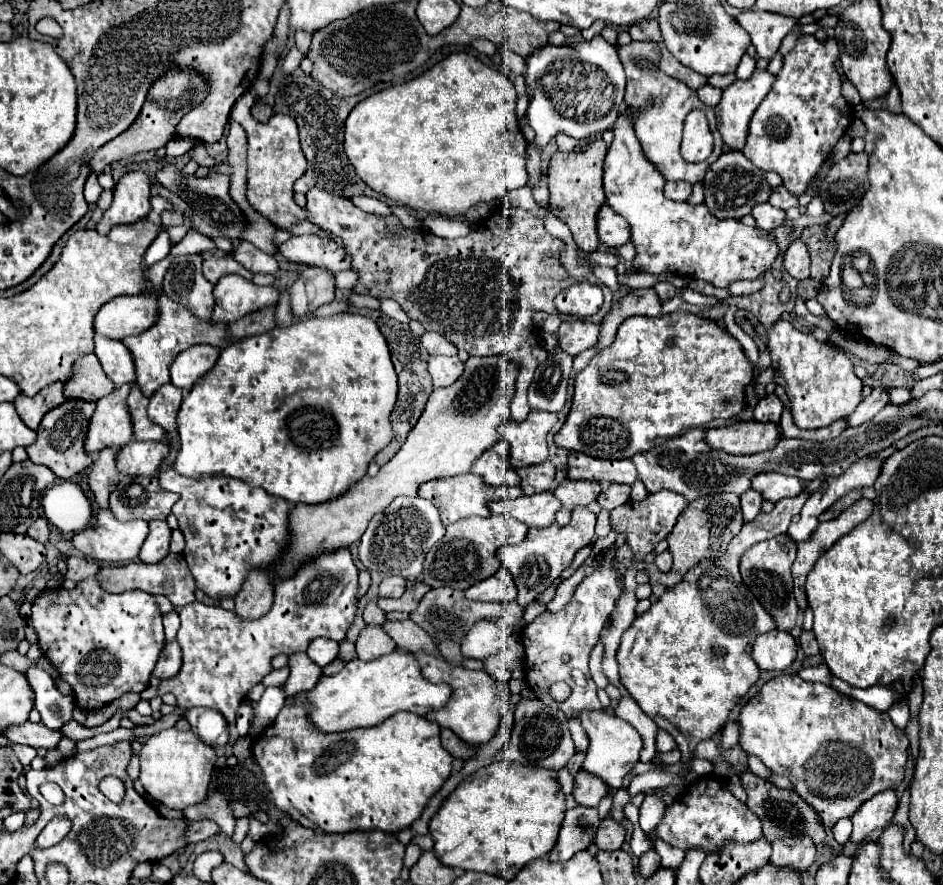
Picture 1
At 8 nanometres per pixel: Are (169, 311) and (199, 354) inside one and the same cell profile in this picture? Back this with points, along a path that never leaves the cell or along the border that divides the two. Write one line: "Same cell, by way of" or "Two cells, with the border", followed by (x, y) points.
Two cells, with the border (171, 384), (170, 367), (174, 359), (182, 351), (187, 351), (190, 347), (199, 344), (213, 345), (221, 350)

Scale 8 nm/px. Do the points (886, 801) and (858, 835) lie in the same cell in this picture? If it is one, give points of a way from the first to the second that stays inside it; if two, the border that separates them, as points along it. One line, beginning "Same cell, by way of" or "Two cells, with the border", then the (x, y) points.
Same cell, by way of (875, 805), (861, 826)

